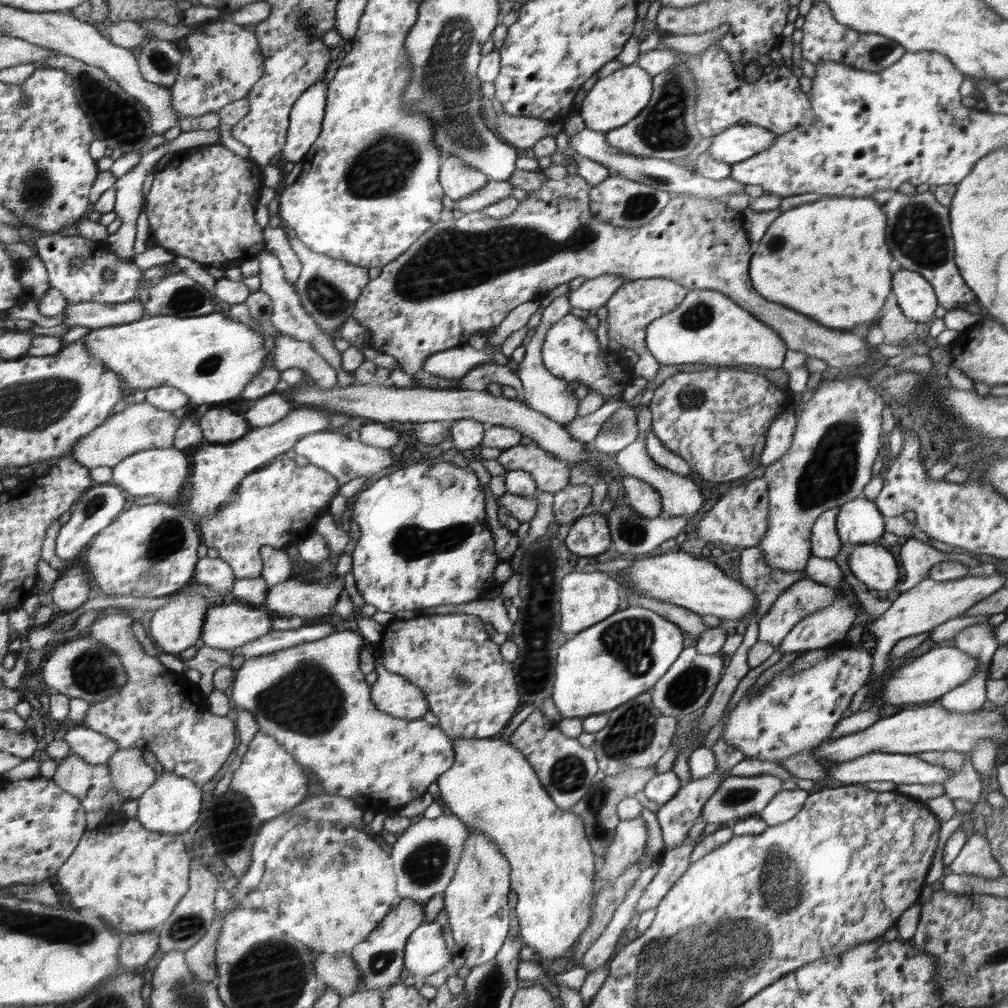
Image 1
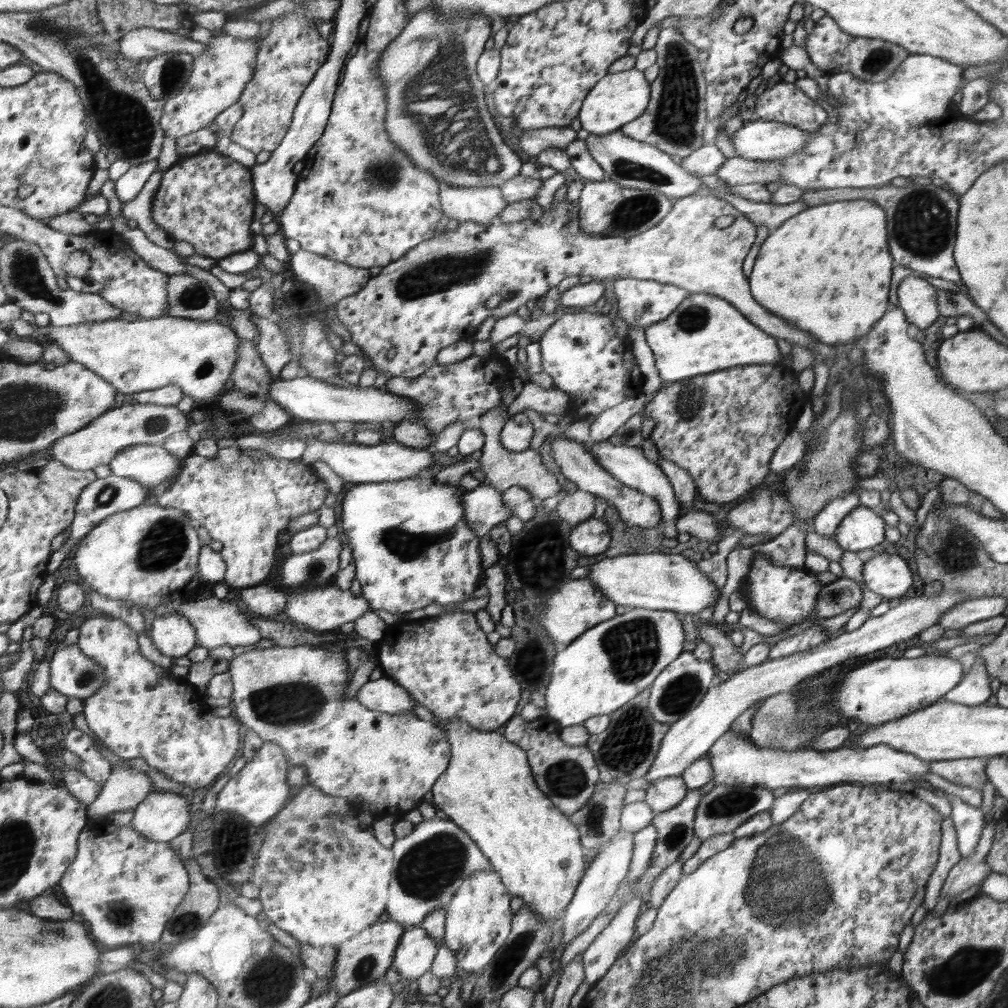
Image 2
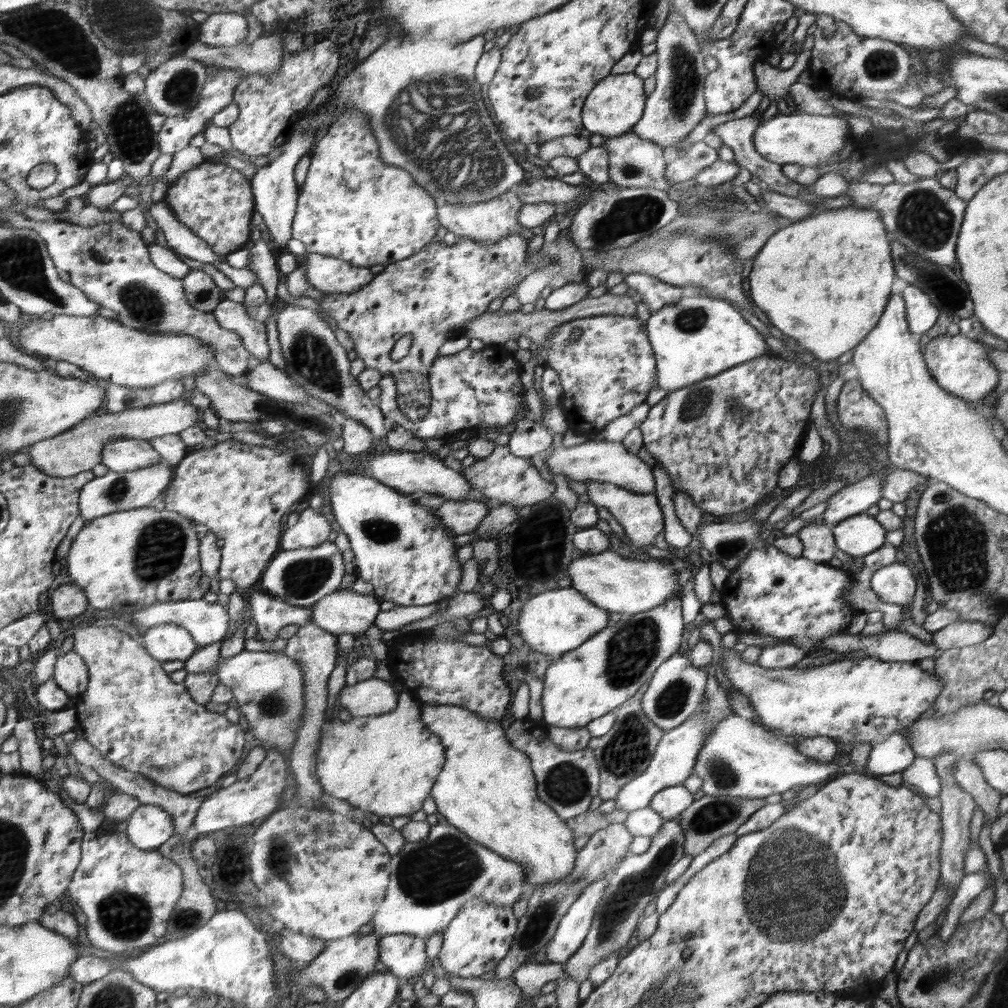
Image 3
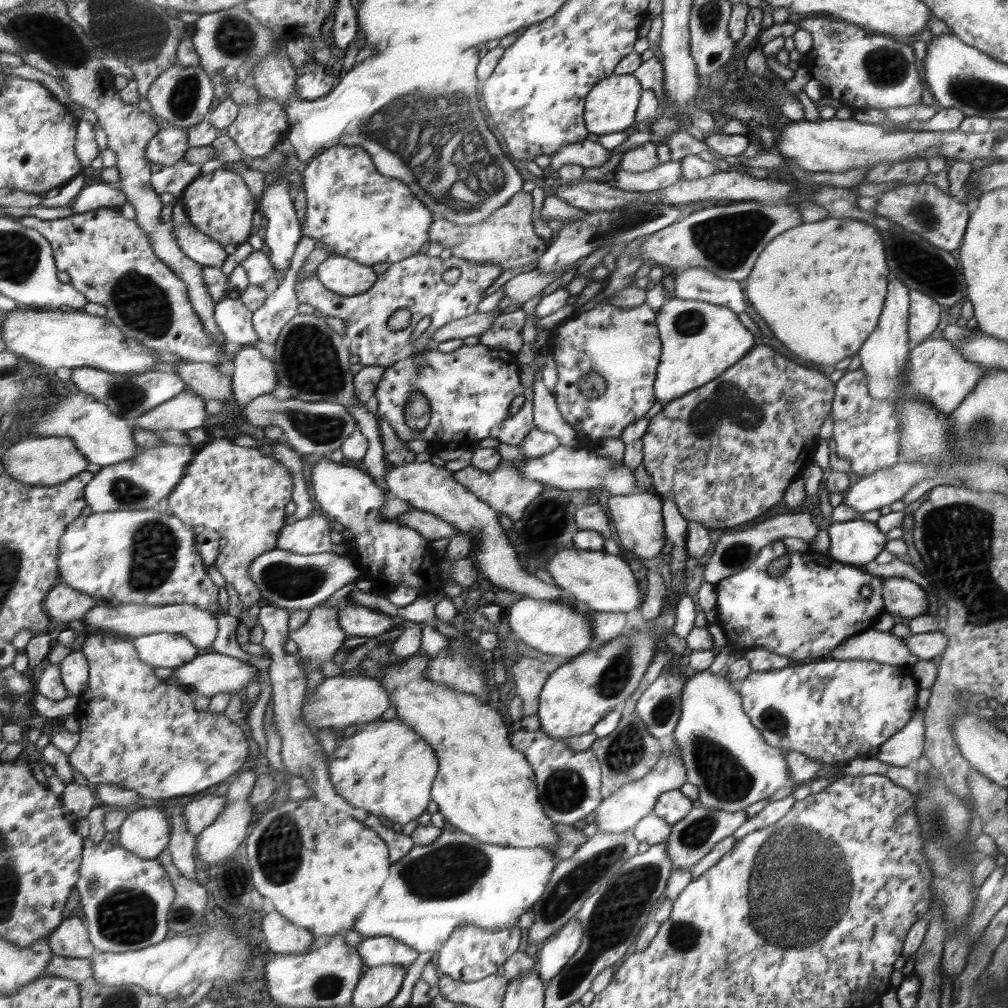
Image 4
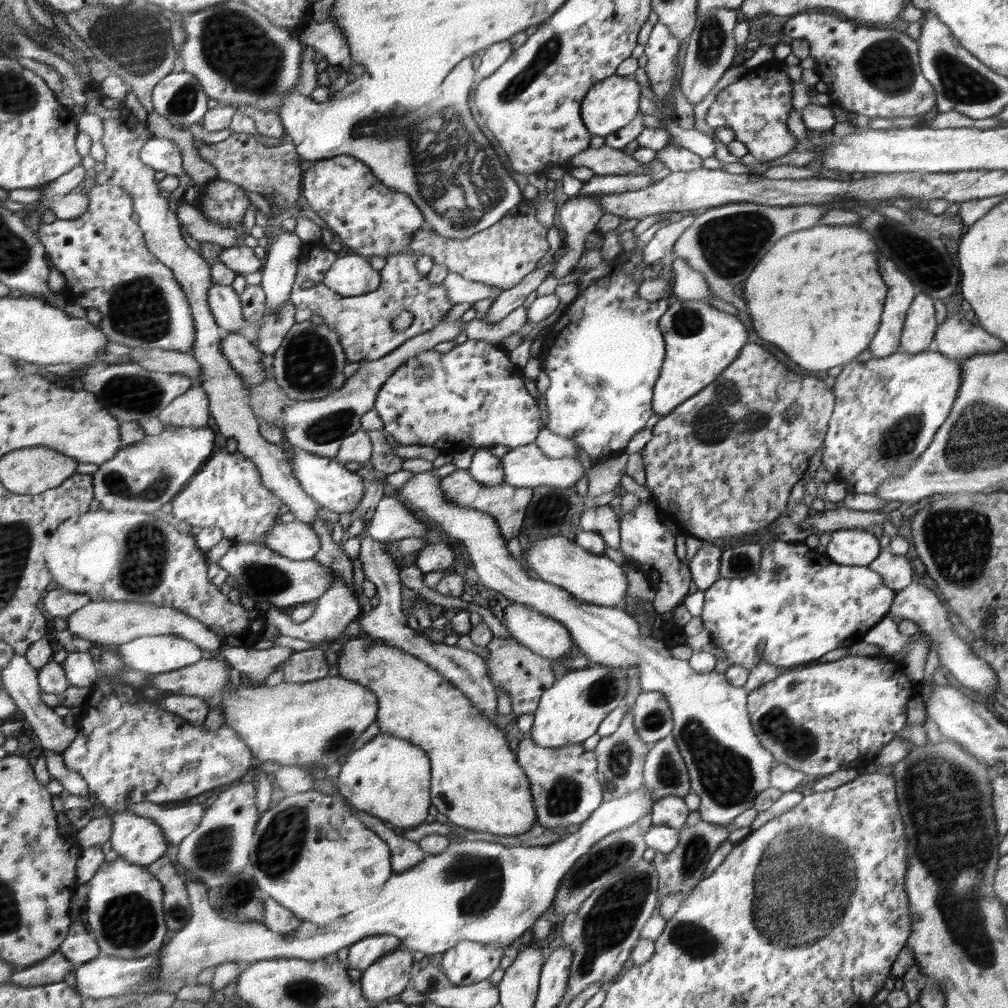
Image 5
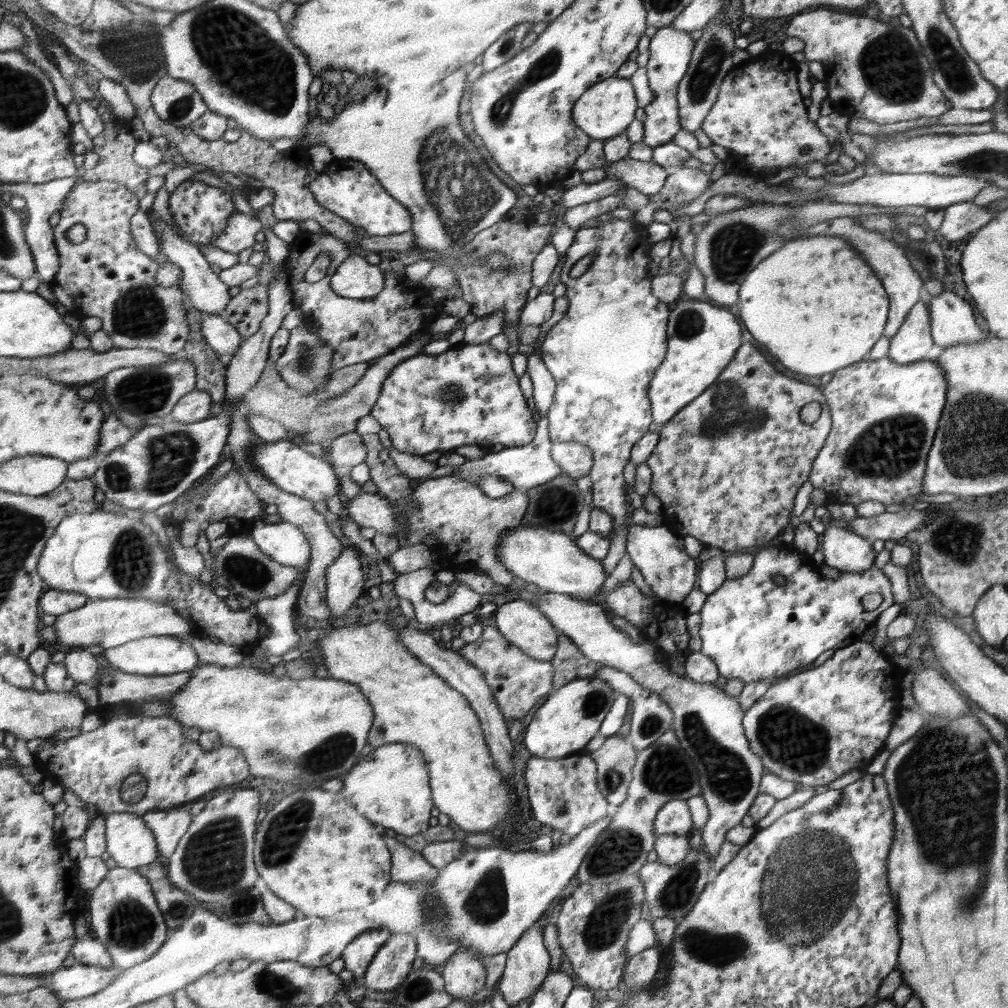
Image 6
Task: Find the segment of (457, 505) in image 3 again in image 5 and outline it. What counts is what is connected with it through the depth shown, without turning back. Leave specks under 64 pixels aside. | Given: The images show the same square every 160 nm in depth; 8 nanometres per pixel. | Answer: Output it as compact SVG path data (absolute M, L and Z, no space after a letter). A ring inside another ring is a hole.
M386 495L378 501L370 524L368 536L381 542L400 540L411 536L422 537L428 532L428 527L420 523L404 507L400 498Z

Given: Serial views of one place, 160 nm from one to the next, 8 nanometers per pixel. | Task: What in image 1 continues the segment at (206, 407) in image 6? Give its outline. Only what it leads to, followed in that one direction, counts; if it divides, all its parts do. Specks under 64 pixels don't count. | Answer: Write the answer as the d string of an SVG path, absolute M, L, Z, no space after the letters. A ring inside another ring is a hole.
M146 401L140 404L129 403L125 411L112 415L99 429L80 439L71 454L90 470L102 466L116 468L123 460L141 450L165 449L174 446L175 434L179 426L180 420L172 411L158 410Z

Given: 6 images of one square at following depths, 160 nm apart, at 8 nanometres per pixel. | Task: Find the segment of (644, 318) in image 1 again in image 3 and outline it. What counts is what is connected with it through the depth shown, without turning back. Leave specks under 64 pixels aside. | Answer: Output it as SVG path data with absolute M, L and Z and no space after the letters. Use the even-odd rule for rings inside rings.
M629 273L624 282L629 286L629 293L640 301L649 304L650 314L658 312L663 306L678 302L684 294L684 288L666 284L655 276L642 273Z

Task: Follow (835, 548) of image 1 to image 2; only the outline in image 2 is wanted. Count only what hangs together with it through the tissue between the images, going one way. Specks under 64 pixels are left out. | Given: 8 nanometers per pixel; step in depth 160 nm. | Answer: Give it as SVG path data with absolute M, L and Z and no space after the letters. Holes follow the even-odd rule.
M851 492L844 497L833 498L813 518L814 530L822 536L832 537L843 518L850 514L860 504L859 494Z

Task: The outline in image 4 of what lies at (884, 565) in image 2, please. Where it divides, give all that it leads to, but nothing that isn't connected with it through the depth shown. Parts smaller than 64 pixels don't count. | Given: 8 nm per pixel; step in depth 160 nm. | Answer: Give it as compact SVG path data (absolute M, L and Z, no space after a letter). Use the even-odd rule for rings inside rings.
M883 577L883 590L884 608L892 616L911 619L927 615L927 593L917 583L903 577Z

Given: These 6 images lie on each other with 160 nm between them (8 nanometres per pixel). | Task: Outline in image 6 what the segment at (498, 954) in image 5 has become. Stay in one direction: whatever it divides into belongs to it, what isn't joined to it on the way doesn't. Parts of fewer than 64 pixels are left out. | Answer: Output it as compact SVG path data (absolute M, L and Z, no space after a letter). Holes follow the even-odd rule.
M469 950L456 951L454 957L439 969L447 993L456 999L475 998L486 984L488 969Z

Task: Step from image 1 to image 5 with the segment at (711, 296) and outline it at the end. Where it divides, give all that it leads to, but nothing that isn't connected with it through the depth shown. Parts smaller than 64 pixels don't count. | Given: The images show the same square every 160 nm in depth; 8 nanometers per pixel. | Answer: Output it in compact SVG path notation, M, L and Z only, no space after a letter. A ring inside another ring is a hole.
M675 300L660 317L658 330L665 342L665 358L658 380L654 385L652 408L656 414L666 416L682 402L700 393L714 382L740 355L748 342L744 324L701 300Z

